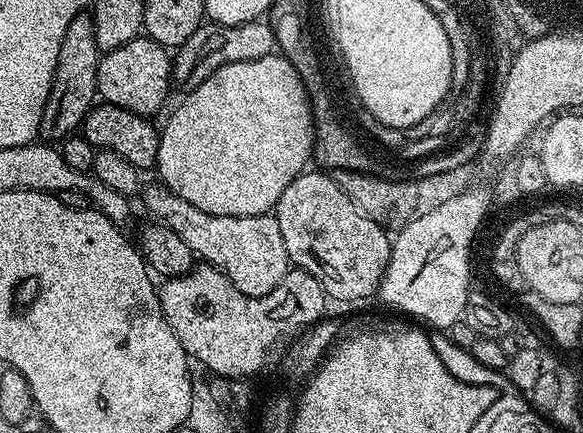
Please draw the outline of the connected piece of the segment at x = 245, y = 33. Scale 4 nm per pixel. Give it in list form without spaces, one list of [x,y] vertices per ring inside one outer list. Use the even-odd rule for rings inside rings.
[[[254,19],[245,25],[232,27],[207,21],[195,30],[189,41],[182,43],[174,52],[173,79],[176,84],[187,83],[188,88],[196,87],[213,73],[217,73],[217,69],[221,69],[226,63],[257,61],[275,50],[275,34],[270,22],[263,19]]]

